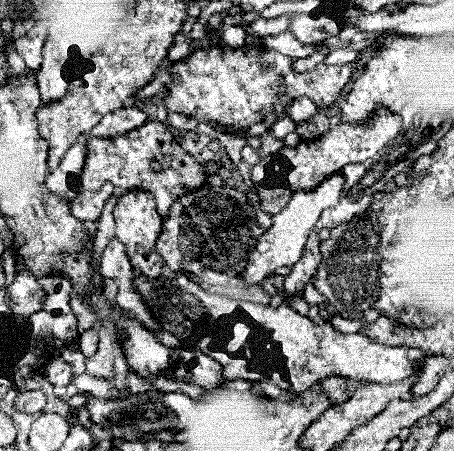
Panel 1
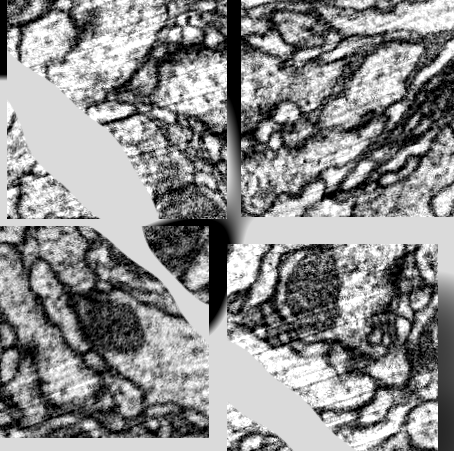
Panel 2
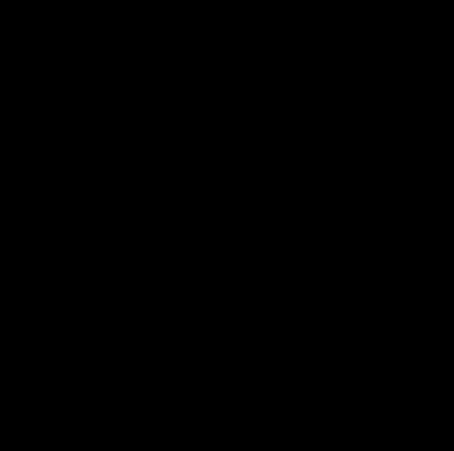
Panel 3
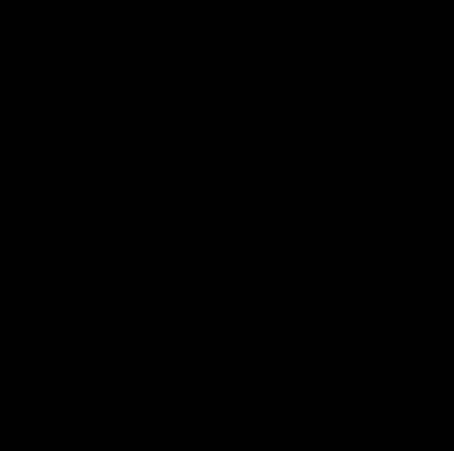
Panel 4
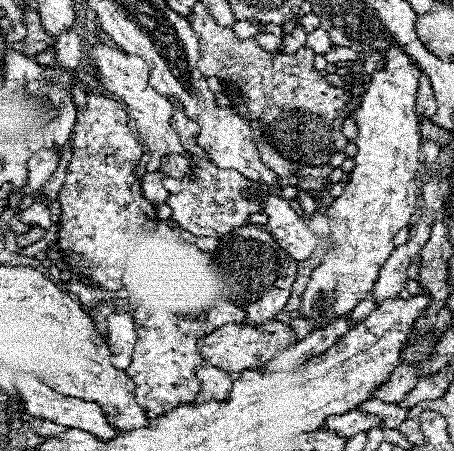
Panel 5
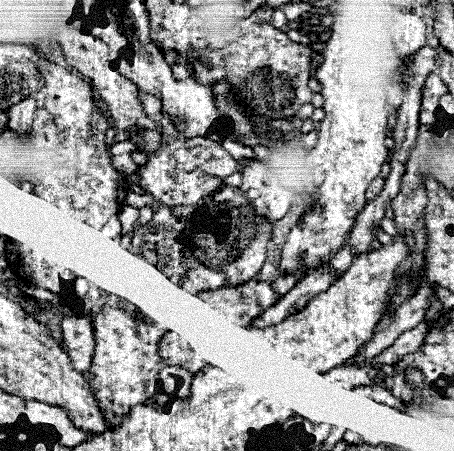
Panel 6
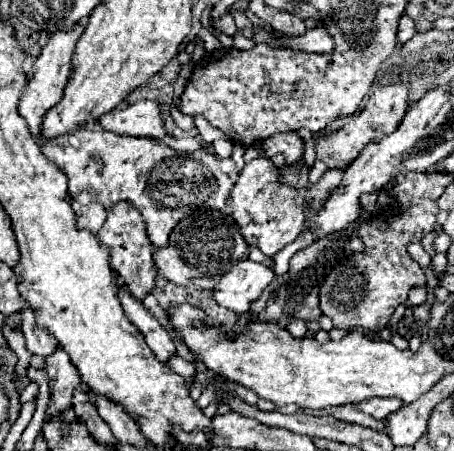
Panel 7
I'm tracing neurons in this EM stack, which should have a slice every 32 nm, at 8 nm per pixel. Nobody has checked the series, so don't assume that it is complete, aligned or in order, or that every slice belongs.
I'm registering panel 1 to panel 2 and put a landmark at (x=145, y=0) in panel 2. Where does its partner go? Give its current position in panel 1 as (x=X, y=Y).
(x=167, y=0)

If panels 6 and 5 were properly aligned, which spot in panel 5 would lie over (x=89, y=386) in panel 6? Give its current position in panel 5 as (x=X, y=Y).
(x=128, y=382)

